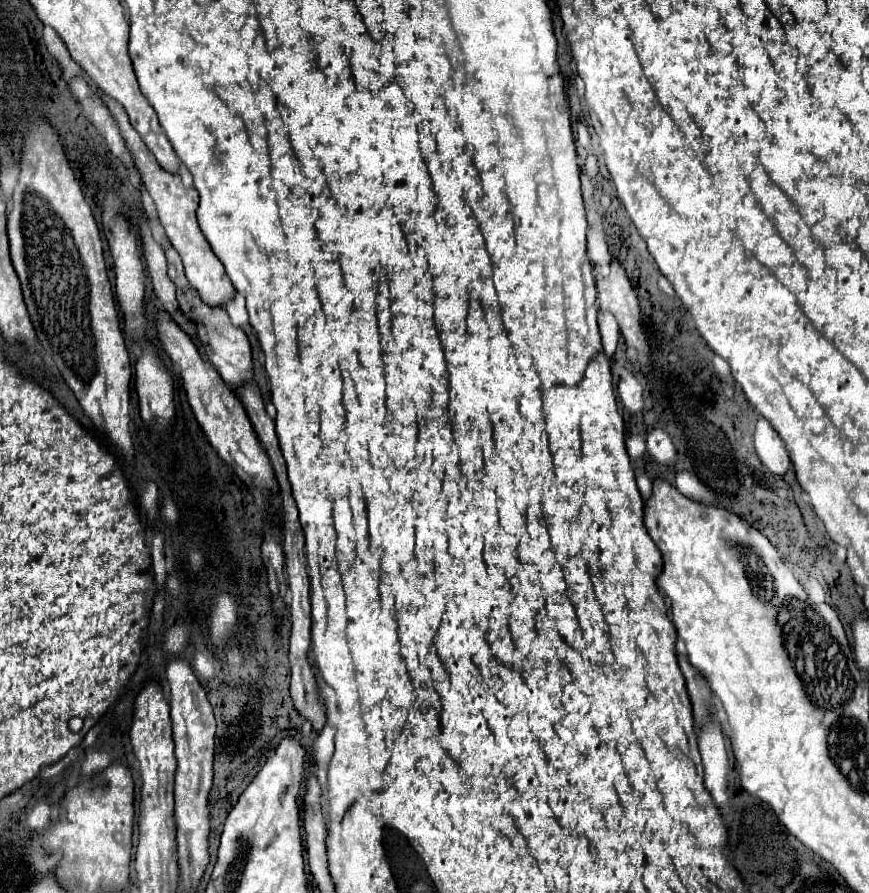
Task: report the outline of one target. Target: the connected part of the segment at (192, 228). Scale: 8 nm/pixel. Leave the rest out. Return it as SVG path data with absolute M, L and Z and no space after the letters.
M98 89L98 97L100 101L108 107L108 111L112 113L114 121L118 123L118 129L120 129L120 135L126 143L126 149L128 153L132 155L134 159L134 165L142 177L142 185L144 189L148 191L148 195L152 197L154 205L156 205L156 211L158 211L158 219L166 231L166 237L168 241L172 243L172 247L180 253L182 261L184 261L184 267L186 267L186 277L190 281L190 285L198 291L198 295L210 303L210 305L224 305L224 301L228 301L232 295L234 295L234 287L230 283L230 277L226 275L226 269L224 265L220 263L220 259L214 255L210 243L206 241L206 237L202 235L200 227L198 227L198 221L196 221L196 209L198 209L198 191L192 187L192 189L186 189L180 181L178 175L174 173L168 173L166 169L160 167L160 163L156 161L156 157L150 153L150 149L144 145L144 141L140 139L140 135L134 131L134 127L130 125L128 121L128 115L124 111L124 107L114 101L112 97L108 97L104 91Z

